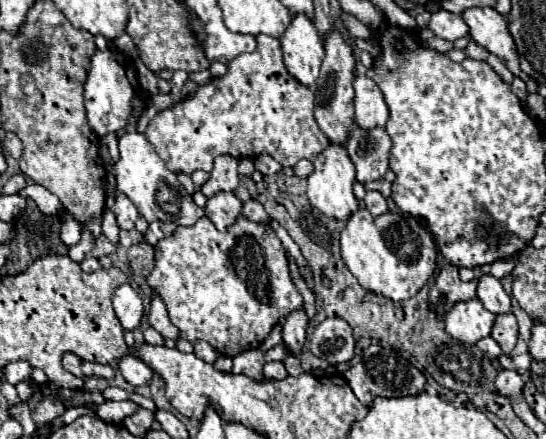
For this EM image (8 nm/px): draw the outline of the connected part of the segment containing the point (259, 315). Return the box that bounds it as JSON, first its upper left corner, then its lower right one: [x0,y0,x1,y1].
[146,216,304,356]

